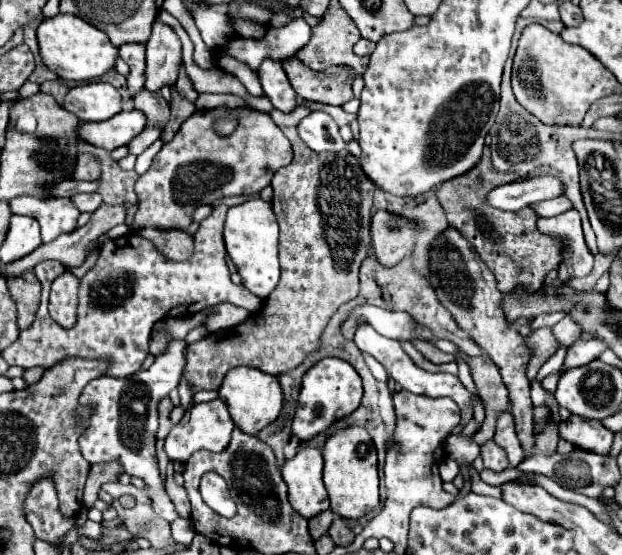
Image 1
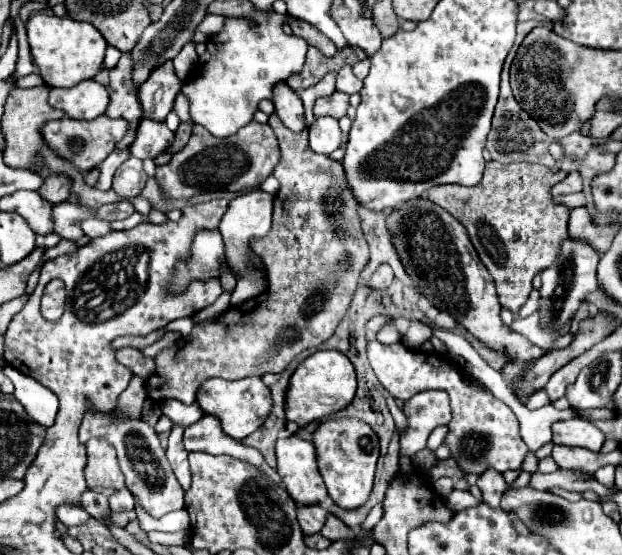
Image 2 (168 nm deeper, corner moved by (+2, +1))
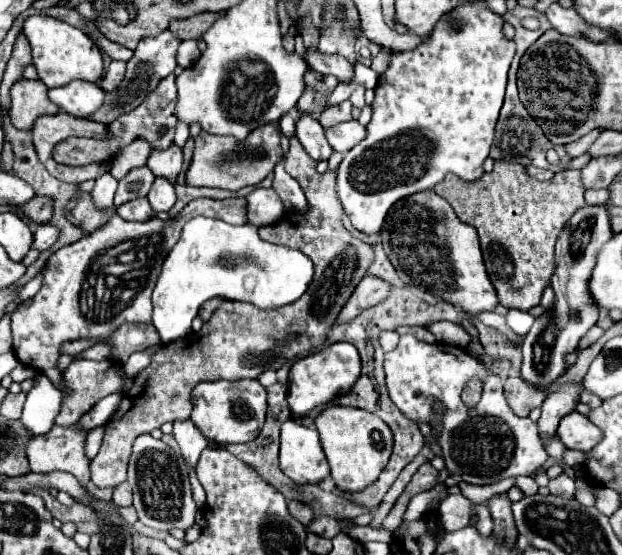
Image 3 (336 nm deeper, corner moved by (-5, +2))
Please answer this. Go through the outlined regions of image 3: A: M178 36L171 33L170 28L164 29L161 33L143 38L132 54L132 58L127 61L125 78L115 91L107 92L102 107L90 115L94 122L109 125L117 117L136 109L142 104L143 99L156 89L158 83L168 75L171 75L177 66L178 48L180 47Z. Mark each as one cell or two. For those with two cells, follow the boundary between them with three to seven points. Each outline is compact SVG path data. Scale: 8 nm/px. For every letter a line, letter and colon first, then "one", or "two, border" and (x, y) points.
A: one

